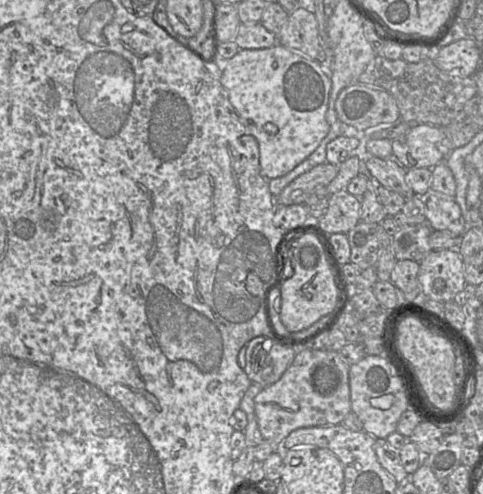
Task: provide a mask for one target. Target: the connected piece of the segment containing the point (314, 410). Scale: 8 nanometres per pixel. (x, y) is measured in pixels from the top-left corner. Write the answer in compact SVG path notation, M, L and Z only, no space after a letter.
M302 349L275 383L255 397L255 415L264 440L281 445L294 430L302 427L341 424L351 412L350 366L339 352L326 349Z

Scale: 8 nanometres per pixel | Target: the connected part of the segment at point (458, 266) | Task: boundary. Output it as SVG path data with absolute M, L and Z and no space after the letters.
M457 248L432 250L419 262L418 280L424 297L439 302L453 301L467 284Z

